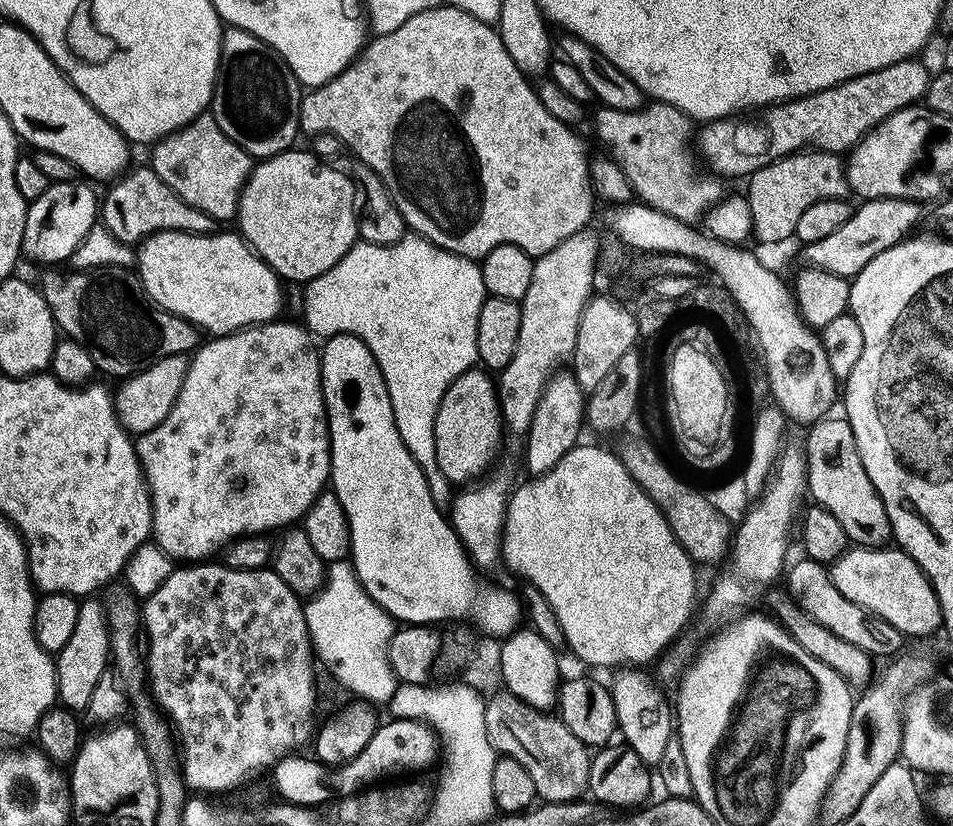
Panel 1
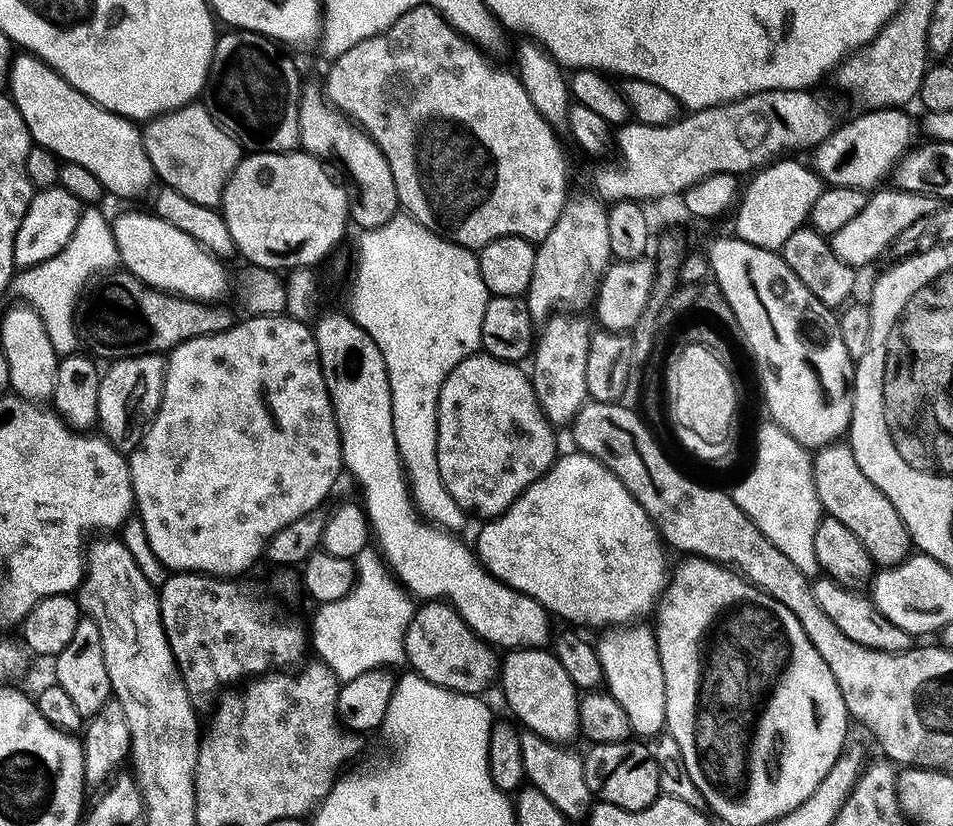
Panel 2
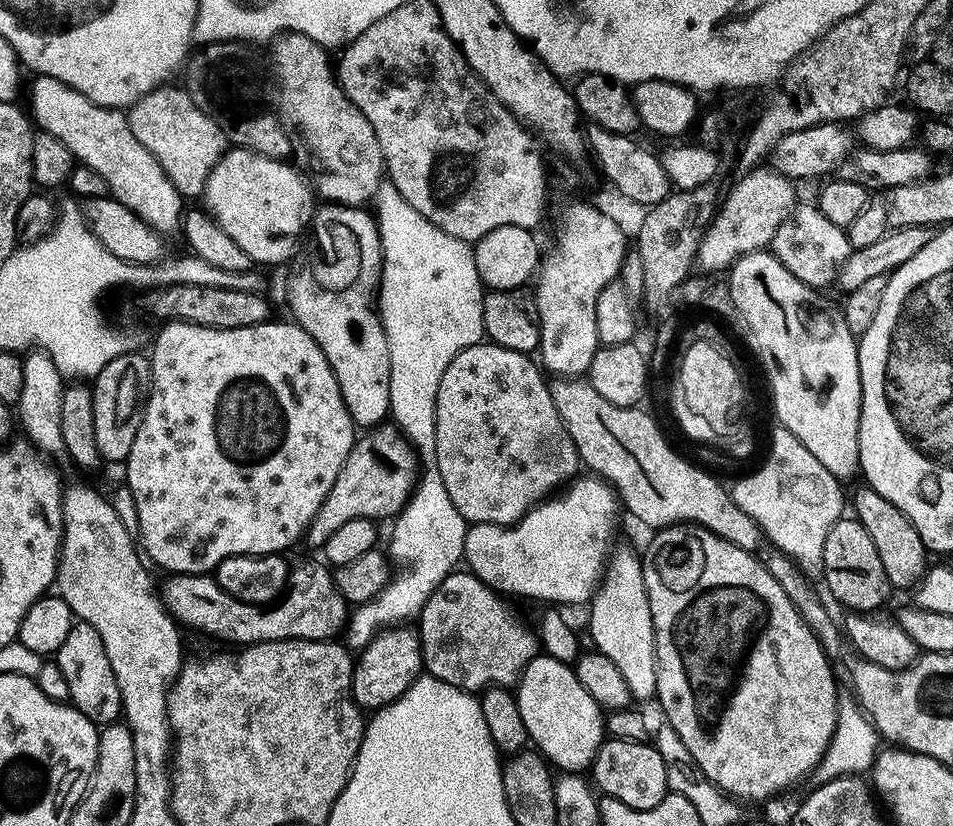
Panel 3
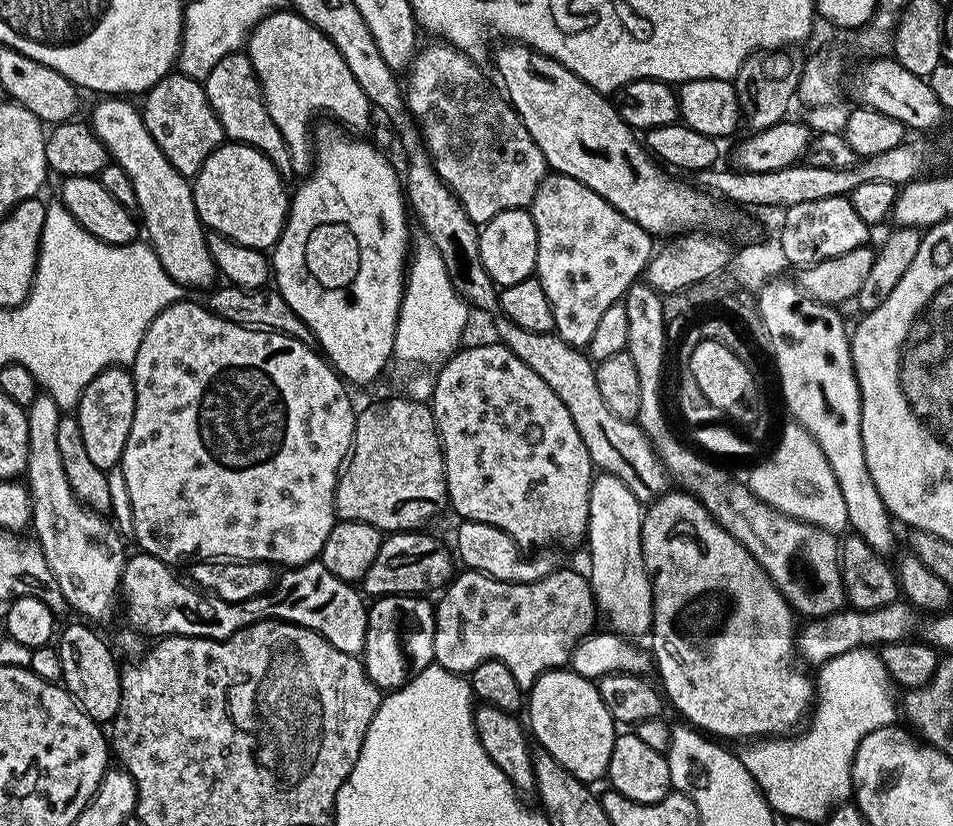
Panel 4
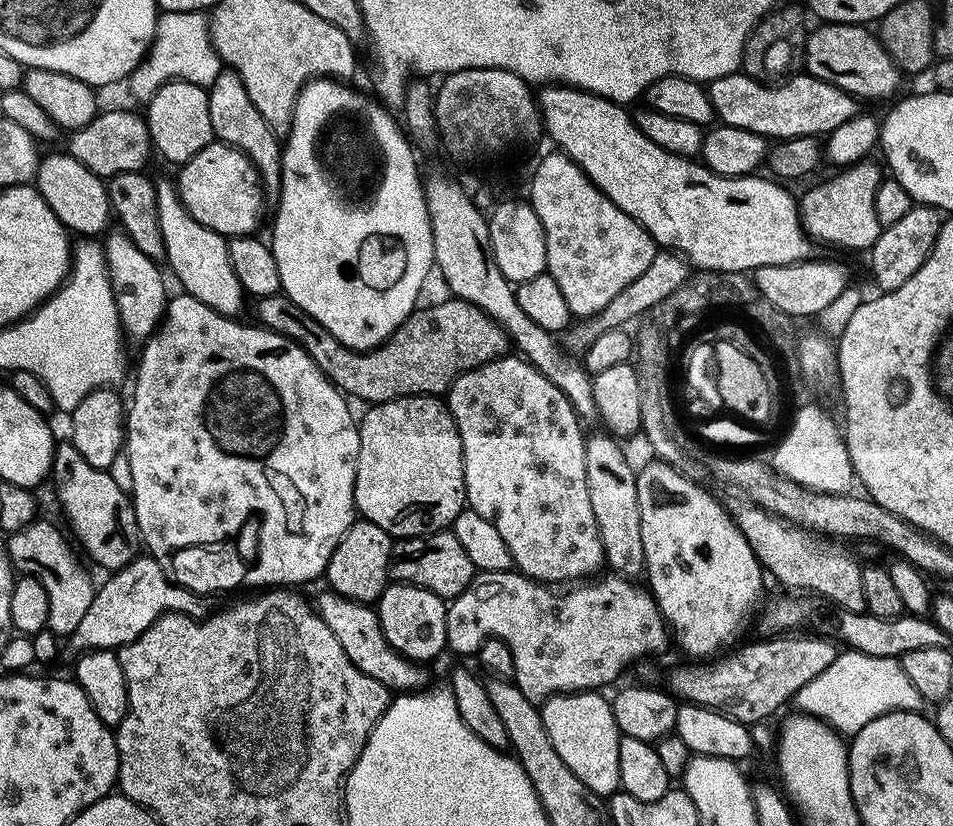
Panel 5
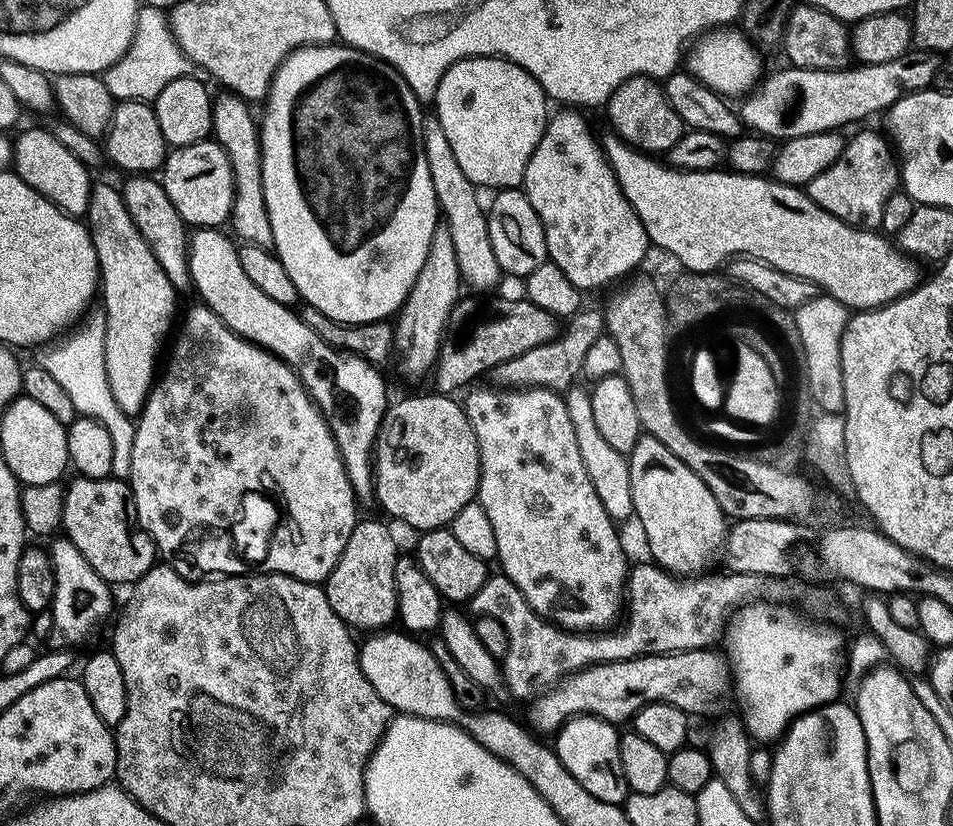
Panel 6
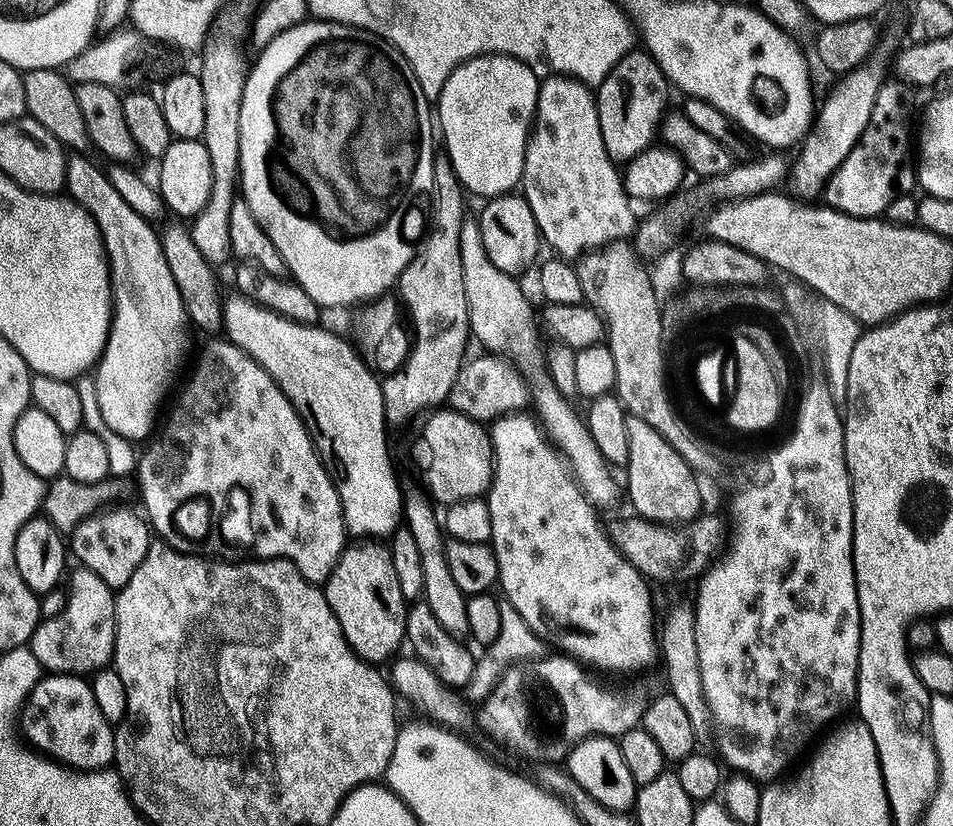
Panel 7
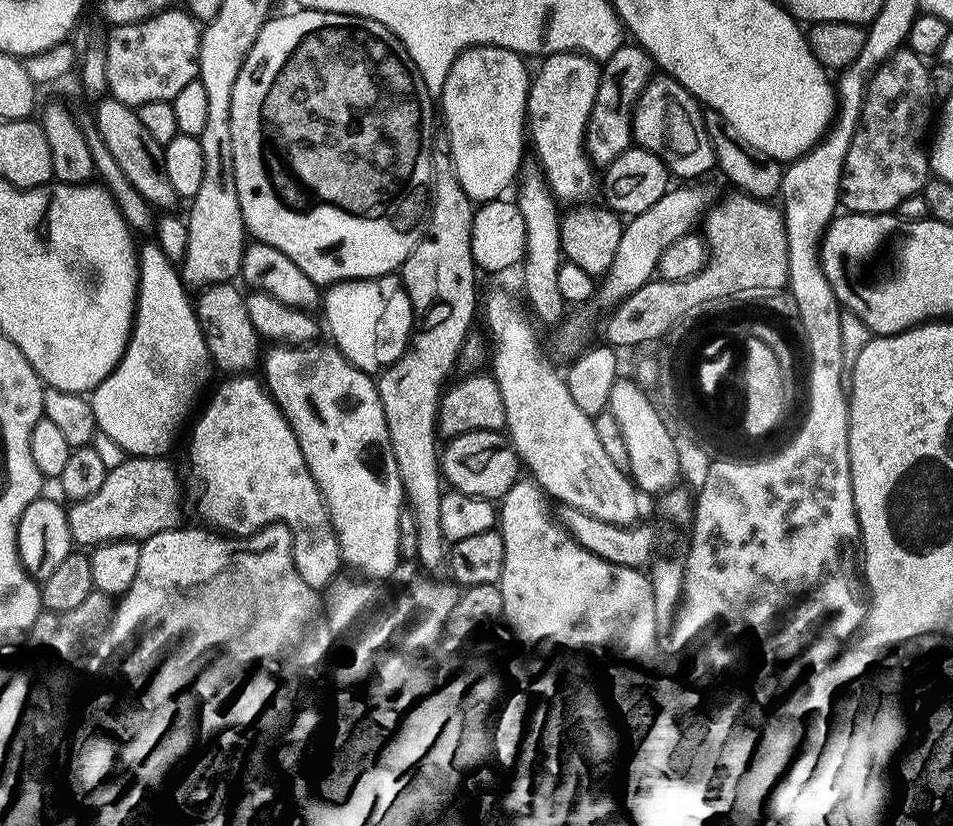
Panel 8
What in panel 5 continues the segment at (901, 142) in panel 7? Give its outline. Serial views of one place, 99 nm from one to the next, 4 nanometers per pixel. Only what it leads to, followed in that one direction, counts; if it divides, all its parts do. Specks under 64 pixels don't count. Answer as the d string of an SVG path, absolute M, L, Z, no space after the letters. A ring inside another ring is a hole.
M871 159L847 165L837 176L799 193L800 224L809 240L832 248L864 248L870 250L880 233L880 223L874 210L874 198L882 179L880 168Z

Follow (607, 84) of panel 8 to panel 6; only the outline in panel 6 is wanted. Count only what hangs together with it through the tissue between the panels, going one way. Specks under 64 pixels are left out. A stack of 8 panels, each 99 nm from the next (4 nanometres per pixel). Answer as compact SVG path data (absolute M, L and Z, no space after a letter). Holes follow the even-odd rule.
M635 76L622 82L606 102L608 124L624 143L639 152L666 154L686 130L684 117L664 97L664 89L652 76ZM656 83L656 84L655 84ZM660 152L660 153L656 153Z

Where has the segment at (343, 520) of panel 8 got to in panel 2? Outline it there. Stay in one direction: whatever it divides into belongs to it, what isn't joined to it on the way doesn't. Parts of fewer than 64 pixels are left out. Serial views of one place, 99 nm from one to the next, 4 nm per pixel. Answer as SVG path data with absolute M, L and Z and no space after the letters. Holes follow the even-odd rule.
M20 54L12 61L10 69L10 99L22 114L28 132L39 147L45 148L61 161L77 163L85 167L101 184L103 191L116 196L136 196L144 192L154 181L152 163L144 149L141 129L125 116L106 110L101 104L95 104L89 96L83 96L70 82L66 82L42 60L31 54Z

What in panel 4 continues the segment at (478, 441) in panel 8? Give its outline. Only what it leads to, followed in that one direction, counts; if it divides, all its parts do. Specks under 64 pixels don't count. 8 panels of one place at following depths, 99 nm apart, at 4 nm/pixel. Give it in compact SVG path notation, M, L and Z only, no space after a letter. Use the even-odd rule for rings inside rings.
M411 398L361 407L356 414L352 451L336 482L337 517L341 521L359 520L379 528L384 534L415 532L425 527L424 523L436 512L436 503L443 501L445 496L444 454L431 407Z

